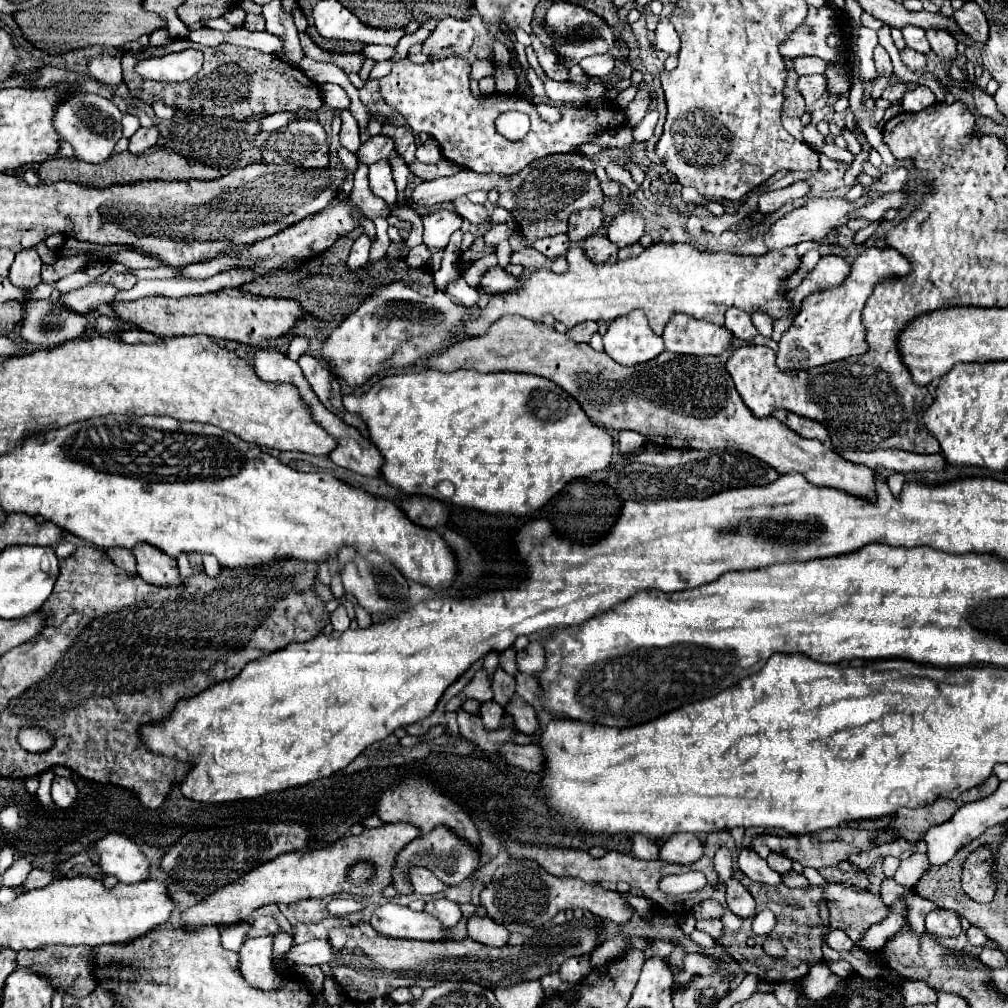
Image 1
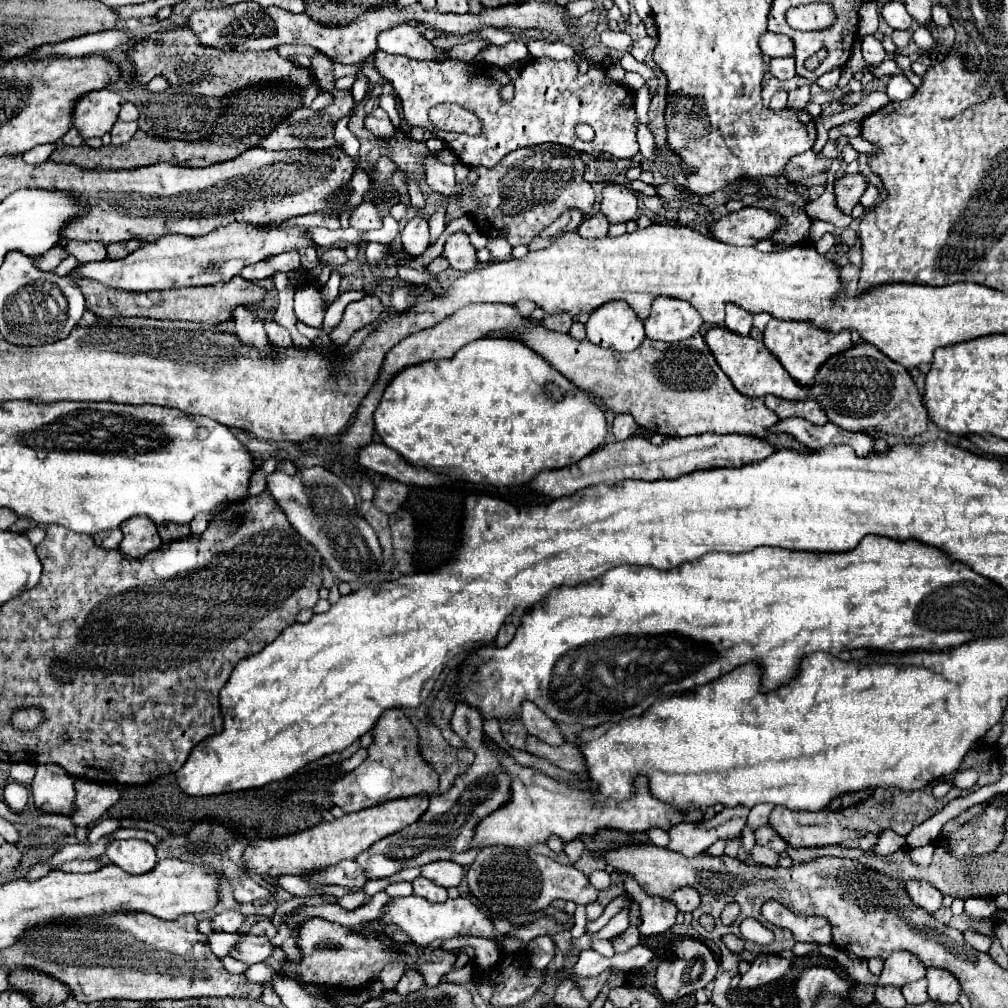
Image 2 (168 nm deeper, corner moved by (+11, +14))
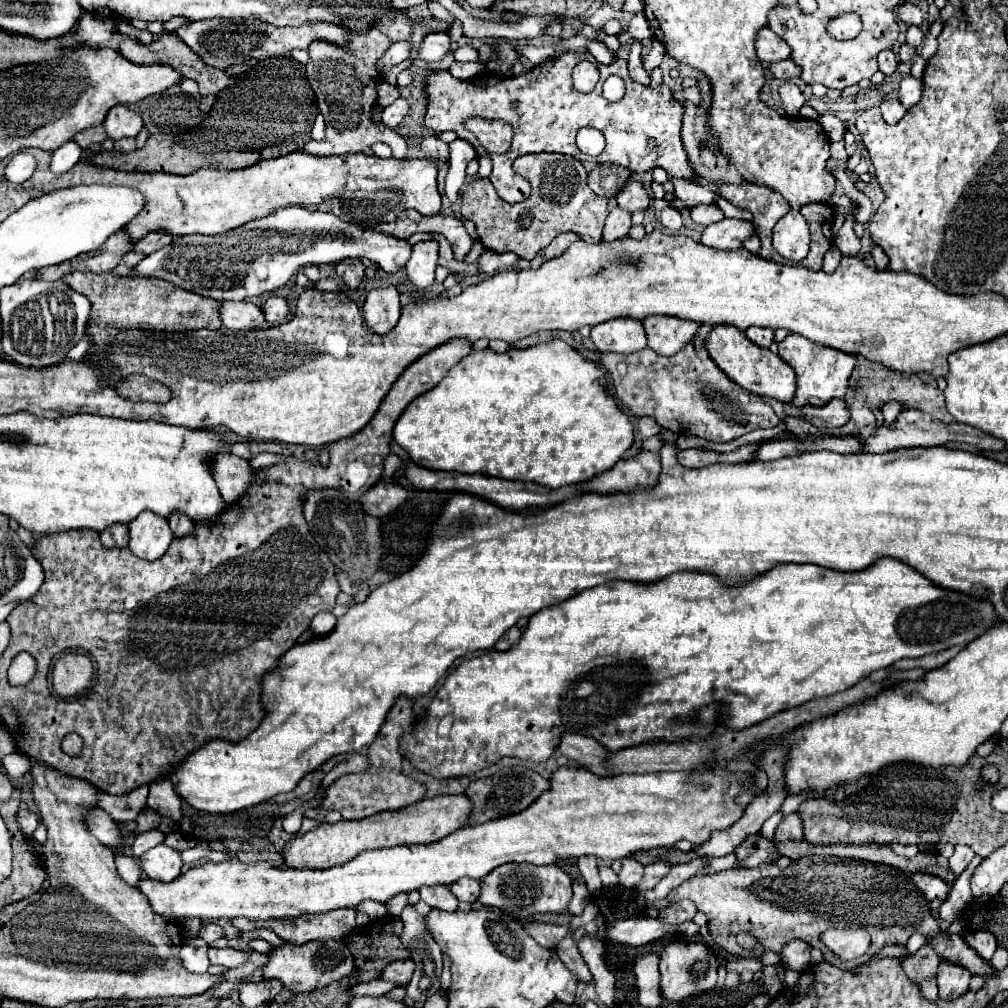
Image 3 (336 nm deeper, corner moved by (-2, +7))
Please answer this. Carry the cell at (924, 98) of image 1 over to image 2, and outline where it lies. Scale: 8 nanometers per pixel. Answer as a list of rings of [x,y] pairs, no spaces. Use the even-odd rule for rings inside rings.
[[[896,74],[896,76],[890,76],[890,82],[888,82],[888,88],[886,88],[886,94],[890,96],[892,102],[902,102],[906,98],[910,98],[914,94],[914,86],[908,82],[906,76],[902,74]]]

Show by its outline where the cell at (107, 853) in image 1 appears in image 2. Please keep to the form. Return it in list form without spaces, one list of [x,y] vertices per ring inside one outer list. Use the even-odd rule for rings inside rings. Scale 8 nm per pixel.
[[[114,840],[108,850],[106,856],[112,864],[120,866],[124,872],[130,874],[146,874],[156,866],[156,850],[152,844],[148,844],[146,840]]]

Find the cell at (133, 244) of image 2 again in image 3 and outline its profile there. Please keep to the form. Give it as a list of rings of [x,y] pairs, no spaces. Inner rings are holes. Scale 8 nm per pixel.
[[[153,231],[149,235],[145,235],[143,239],[139,239],[135,245],[133,245],[133,251],[139,251],[143,255],[151,255],[153,251],[169,245],[173,241],[173,237],[165,231]]]

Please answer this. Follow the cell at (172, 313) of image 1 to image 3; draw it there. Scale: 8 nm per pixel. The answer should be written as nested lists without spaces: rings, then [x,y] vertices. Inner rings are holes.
[[[73,271],[65,277],[65,281],[91,301],[91,319],[87,335],[95,341],[95,345],[89,349],[89,353],[101,351],[107,343],[113,341],[113,337],[121,329],[195,331],[195,329],[221,327],[221,317],[217,315],[217,307],[221,307],[221,301],[193,295],[159,279],[139,279],[139,277],[131,279],[131,277],[113,277],[111,273],[97,275],[97,273]]]

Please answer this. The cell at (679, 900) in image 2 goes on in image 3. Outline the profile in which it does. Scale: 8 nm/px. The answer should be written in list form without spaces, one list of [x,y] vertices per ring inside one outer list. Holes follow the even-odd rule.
[[[683,899],[679,903],[671,903],[667,909],[659,911],[659,921],[665,925],[679,925],[683,921],[691,921],[697,913],[697,907],[693,901]]]

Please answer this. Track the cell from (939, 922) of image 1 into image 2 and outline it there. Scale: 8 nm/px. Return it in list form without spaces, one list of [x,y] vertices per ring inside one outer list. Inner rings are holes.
[[[908,880],[906,890],[910,898],[930,914],[942,906],[942,892],[924,880]]]

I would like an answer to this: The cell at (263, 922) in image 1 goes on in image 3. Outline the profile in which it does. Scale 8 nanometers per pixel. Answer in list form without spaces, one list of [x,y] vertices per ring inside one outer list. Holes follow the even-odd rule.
[[[205,923],[203,929],[199,931],[199,937],[205,939],[207,943],[215,943],[217,939],[221,939],[225,933],[223,933],[223,927],[215,925],[215,923]]]

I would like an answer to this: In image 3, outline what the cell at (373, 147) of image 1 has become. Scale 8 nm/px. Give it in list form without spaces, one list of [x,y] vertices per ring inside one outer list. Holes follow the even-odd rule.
[[[399,97],[395,103],[391,103],[389,107],[383,109],[381,123],[383,123],[385,127],[389,127],[389,129],[397,129],[399,123],[403,121],[403,117],[407,115],[407,111],[409,111],[409,103],[407,103],[403,97]]]

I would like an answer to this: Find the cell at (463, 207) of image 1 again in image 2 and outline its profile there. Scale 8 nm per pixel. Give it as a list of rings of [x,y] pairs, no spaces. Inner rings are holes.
[[[430,154],[424,160],[424,166],[426,166],[426,182],[434,192],[444,194],[444,196],[456,196],[458,194],[458,186],[454,180],[454,166],[440,162],[436,158],[436,154]]]

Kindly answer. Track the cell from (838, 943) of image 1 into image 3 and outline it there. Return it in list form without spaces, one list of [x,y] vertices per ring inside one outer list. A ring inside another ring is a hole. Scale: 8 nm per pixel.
[[[797,939],[797,941],[791,941],[785,945],[785,949],[781,951],[781,959],[787,967],[803,971],[809,965],[809,951],[811,951],[811,945]]]

